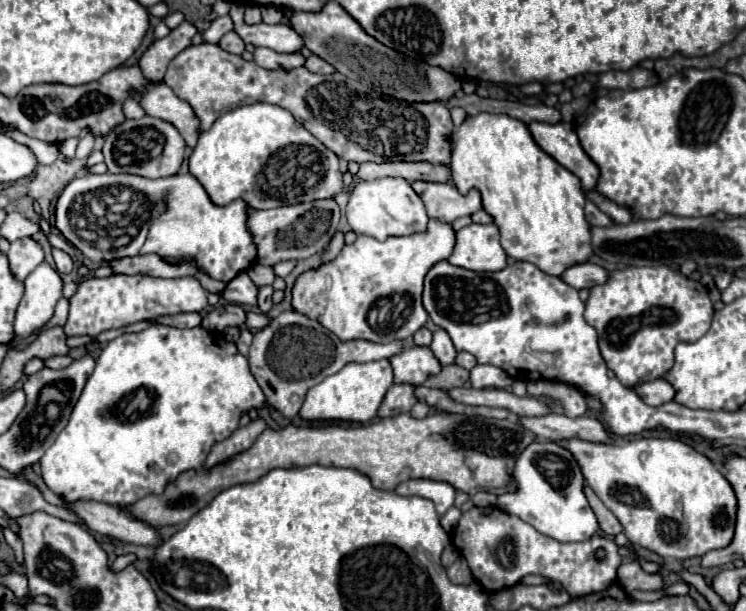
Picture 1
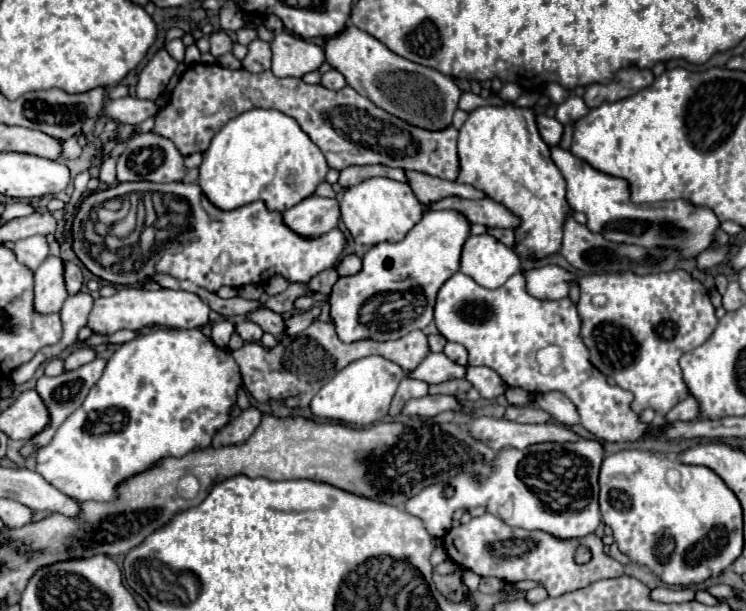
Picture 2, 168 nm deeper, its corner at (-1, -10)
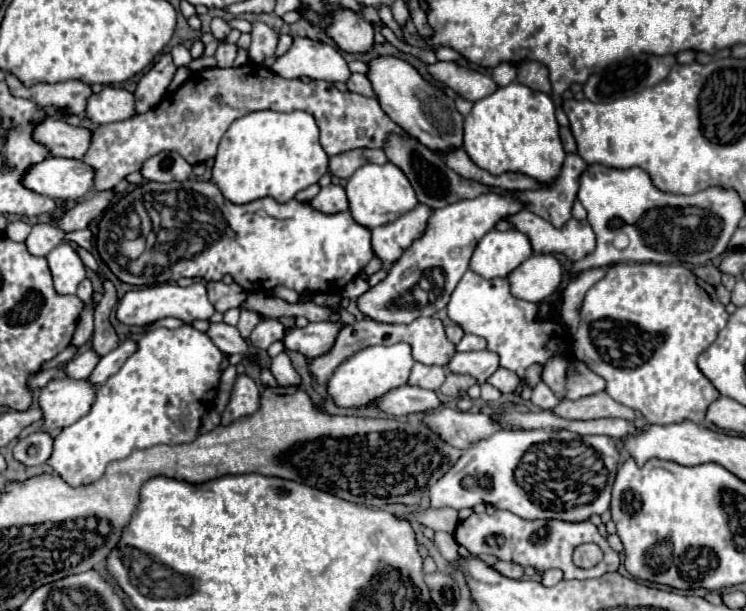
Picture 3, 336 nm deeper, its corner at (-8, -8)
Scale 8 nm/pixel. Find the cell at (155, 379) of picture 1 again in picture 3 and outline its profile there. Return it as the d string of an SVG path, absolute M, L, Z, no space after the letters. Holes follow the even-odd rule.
M183 324L177 330L157 328L147 332L137 342L137 350L127 358L121 370L97 388L91 410L75 424L59 430L59 434L53 438L53 452L47 458L47 466L63 482L79 488L99 480L111 462L123 460L131 456L131 452L135 450L151 448L155 444L193 442L199 436L201 420L209 404L217 396L217 388L221 380L221 362L223 362L223 352L213 344L213 340L189 324Z

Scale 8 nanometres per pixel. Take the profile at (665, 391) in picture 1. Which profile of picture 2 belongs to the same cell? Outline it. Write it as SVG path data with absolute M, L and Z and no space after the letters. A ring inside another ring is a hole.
M688 396L672 412L668 412L666 420L696 420L698 416L700 416L700 406L698 406L696 398Z

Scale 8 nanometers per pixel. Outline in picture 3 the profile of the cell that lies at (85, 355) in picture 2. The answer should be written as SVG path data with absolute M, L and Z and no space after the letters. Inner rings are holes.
M105 282L105 292L103 292L103 300L97 304L95 308L95 332L91 338L91 348L97 356L105 356L107 352L111 352L117 346L117 334L113 330L113 326L109 324L109 314L111 308L117 304L117 290L111 282Z

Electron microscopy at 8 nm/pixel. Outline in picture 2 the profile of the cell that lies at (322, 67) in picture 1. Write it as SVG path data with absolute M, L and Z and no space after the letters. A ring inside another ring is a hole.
M330 70L322 74L322 86L328 90L342 90L346 86L346 78L338 70Z

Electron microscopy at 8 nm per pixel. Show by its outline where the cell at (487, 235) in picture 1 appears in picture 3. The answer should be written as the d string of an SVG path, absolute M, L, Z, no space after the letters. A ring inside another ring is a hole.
M491 230L479 240L469 270L477 272L485 280L505 278L531 254L533 250L525 234L517 230Z

